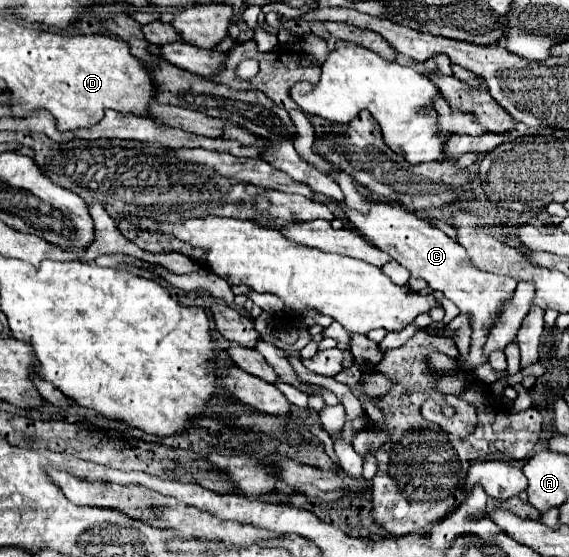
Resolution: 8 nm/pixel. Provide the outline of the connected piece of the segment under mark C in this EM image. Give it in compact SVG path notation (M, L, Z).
M369 195L365 197L365 203L369 207L367 213L361 213L353 207L347 207L345 203L339 203L343 213L347 215L347 221L375 247L381 251L389 253L393 259L397 259L409 273L411 277L421 277L429 283L431 289L441 291L447 299L451 299L461 313L469 315L473 335L471 335L471 351L465 357L465 367L475 369L477 365L485 363L487 357L483 355L483 345L487 339L487 329L493 327L493 317L497 309L511 299L517 283L511 277L505 275L495 275L495 273L485 273L475 269L467 255L465 249L459 247L457 241L453 241L449 235L445 235L441 229L433 227L429 221L419 219L415 213L403 209L401 205L387 203L387 201L375 201Z

